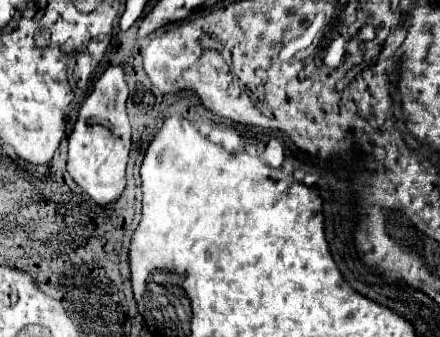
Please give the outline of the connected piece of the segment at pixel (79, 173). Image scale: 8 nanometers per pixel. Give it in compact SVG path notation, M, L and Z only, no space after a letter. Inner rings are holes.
M121 65L109 67L95 83L93 93L79 109L77 123L69 135L69 161L67 171L73 181L95 201L97 205L115 203L125 189L125 167L131 151L131 125L125 111L127 101L125 71Z

